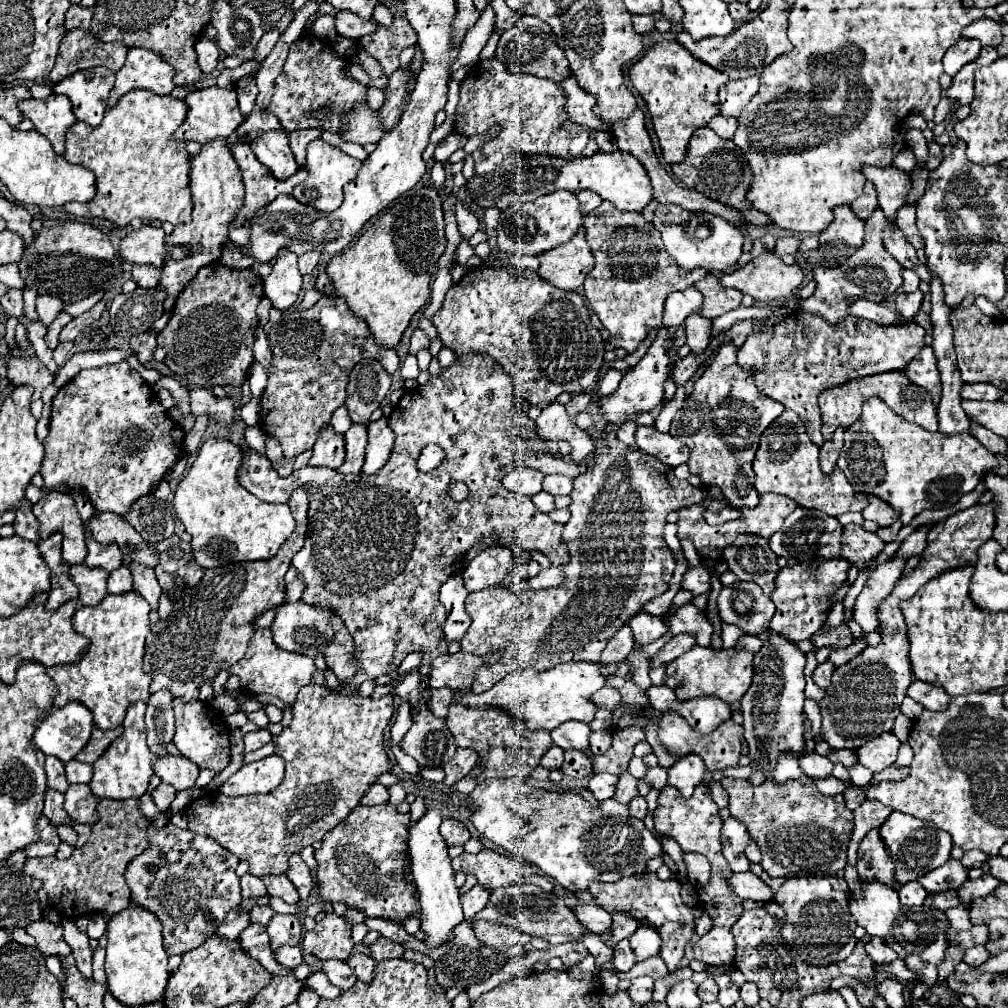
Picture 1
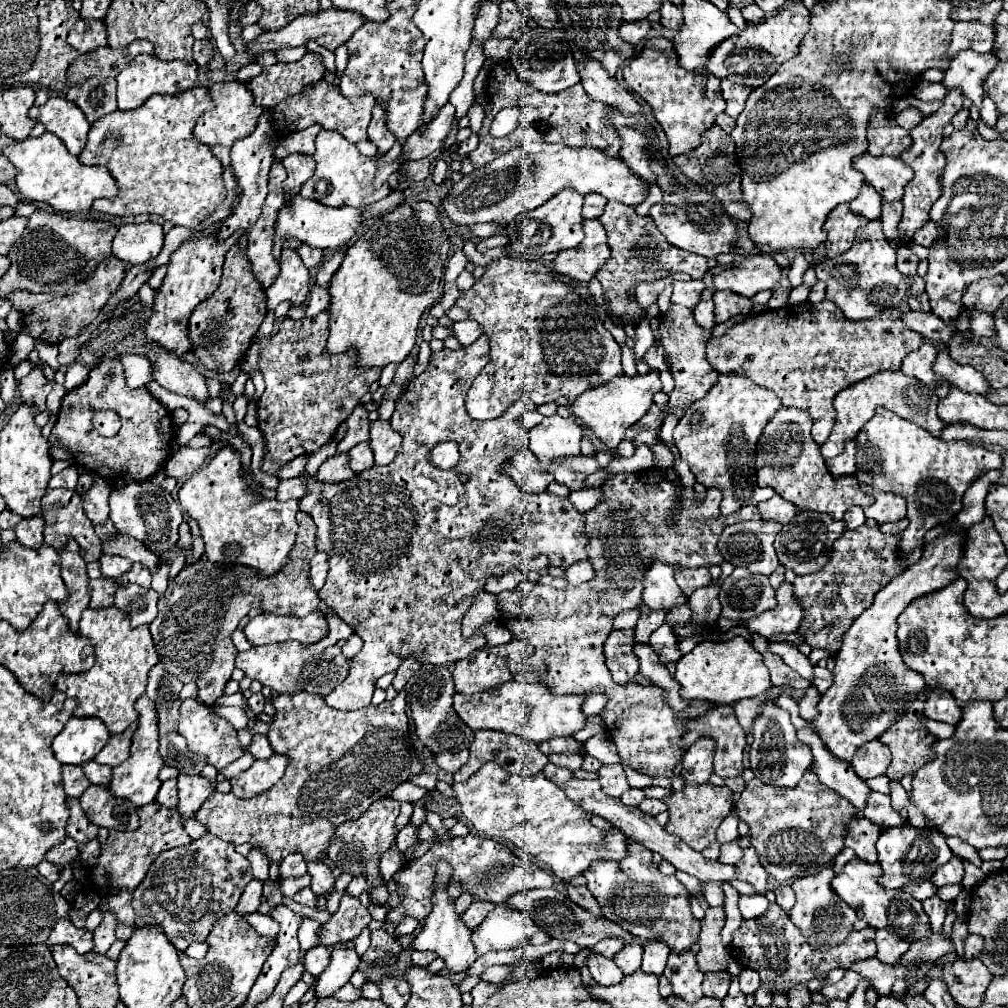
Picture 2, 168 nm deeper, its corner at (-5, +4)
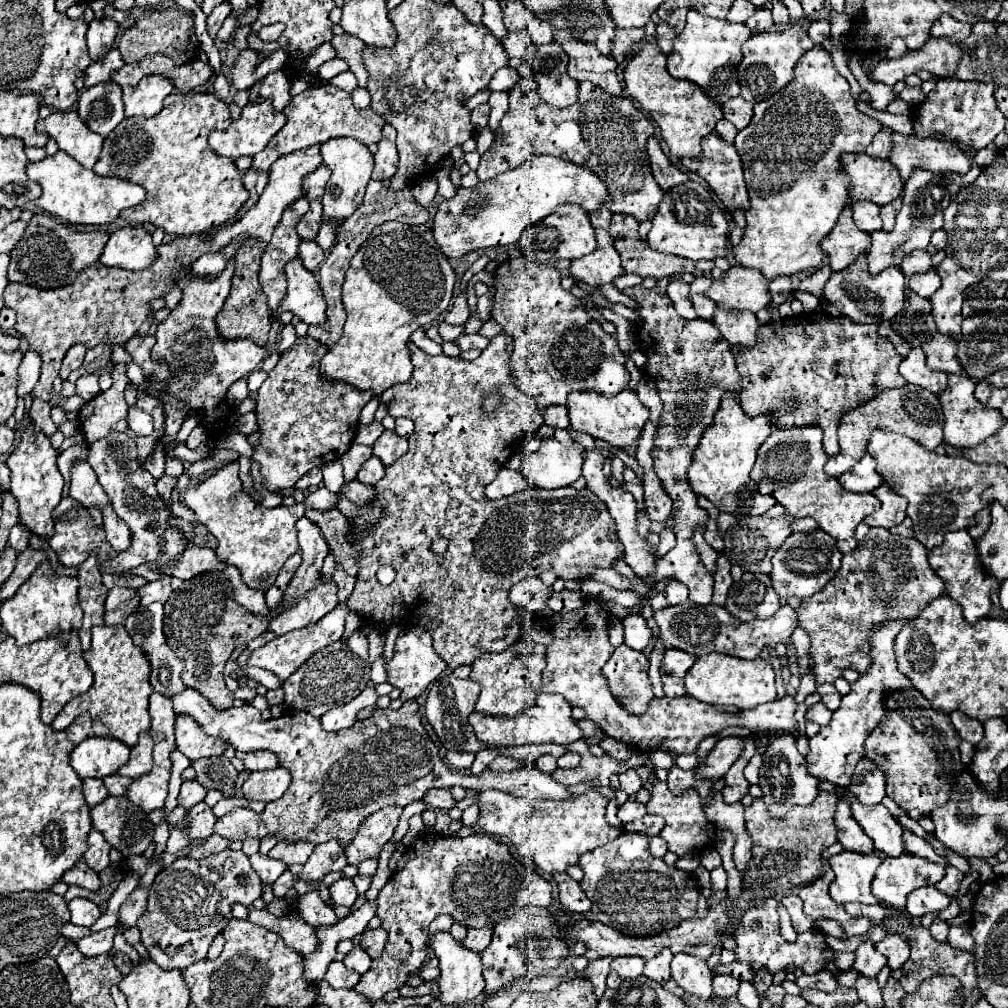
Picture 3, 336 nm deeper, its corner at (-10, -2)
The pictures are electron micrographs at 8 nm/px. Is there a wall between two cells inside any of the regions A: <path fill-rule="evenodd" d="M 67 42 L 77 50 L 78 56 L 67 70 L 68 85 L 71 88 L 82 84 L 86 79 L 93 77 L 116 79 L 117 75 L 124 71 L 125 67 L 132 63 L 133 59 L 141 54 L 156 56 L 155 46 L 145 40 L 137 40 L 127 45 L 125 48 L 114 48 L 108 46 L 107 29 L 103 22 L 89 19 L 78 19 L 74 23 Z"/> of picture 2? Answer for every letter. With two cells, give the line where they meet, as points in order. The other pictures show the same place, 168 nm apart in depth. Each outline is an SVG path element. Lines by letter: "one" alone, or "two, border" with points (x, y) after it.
A: two, border (107, 46), (100, 46), (87, 54), (78, 56)

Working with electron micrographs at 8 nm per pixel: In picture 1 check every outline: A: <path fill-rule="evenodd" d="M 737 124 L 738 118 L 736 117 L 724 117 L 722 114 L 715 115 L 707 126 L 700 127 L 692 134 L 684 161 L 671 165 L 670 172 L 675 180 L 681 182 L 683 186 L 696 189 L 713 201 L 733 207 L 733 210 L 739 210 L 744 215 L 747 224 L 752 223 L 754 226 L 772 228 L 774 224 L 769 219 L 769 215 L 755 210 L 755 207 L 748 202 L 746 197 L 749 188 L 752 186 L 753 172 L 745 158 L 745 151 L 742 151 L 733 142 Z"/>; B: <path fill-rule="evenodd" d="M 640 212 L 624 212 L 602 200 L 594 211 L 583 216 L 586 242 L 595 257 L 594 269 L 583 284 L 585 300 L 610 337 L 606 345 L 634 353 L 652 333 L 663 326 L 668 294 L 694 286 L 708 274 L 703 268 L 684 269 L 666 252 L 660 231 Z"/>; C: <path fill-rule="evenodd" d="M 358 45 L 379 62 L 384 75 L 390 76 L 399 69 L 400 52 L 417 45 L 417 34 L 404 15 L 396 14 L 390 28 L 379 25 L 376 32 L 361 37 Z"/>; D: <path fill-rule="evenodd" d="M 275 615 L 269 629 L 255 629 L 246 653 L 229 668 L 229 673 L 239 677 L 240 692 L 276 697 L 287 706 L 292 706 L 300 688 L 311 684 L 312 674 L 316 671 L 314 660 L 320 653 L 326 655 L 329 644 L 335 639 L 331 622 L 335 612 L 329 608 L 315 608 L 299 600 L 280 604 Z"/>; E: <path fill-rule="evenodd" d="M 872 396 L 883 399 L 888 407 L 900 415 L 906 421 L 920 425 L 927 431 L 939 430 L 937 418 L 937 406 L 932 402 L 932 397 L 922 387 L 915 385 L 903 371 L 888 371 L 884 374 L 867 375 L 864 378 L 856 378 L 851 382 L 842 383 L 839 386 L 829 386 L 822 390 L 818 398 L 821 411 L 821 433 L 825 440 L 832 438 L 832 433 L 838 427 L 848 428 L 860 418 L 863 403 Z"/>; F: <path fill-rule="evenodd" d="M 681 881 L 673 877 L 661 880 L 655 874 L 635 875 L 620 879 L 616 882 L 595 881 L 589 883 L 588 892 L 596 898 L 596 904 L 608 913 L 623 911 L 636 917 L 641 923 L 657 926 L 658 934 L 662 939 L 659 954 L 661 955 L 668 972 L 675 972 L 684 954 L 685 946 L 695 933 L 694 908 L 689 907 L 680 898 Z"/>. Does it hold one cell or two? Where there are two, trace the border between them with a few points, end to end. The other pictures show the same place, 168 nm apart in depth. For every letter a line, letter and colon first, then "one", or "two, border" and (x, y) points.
A: two, border (706, 126), (723, 138), (732, 140)
B: one
C: one
D: two, border (269, 627), (272, 639), (279, 646), (288, 651), (307, 654), (314, 659)
E: one
F: one

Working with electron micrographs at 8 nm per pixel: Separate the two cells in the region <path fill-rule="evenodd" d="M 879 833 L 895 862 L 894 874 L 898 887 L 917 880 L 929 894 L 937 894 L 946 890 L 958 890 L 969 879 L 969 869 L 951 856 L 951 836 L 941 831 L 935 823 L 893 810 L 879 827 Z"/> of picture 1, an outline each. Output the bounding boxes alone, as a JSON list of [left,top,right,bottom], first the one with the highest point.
[[879,810,953,887],[917,856,969,894]]

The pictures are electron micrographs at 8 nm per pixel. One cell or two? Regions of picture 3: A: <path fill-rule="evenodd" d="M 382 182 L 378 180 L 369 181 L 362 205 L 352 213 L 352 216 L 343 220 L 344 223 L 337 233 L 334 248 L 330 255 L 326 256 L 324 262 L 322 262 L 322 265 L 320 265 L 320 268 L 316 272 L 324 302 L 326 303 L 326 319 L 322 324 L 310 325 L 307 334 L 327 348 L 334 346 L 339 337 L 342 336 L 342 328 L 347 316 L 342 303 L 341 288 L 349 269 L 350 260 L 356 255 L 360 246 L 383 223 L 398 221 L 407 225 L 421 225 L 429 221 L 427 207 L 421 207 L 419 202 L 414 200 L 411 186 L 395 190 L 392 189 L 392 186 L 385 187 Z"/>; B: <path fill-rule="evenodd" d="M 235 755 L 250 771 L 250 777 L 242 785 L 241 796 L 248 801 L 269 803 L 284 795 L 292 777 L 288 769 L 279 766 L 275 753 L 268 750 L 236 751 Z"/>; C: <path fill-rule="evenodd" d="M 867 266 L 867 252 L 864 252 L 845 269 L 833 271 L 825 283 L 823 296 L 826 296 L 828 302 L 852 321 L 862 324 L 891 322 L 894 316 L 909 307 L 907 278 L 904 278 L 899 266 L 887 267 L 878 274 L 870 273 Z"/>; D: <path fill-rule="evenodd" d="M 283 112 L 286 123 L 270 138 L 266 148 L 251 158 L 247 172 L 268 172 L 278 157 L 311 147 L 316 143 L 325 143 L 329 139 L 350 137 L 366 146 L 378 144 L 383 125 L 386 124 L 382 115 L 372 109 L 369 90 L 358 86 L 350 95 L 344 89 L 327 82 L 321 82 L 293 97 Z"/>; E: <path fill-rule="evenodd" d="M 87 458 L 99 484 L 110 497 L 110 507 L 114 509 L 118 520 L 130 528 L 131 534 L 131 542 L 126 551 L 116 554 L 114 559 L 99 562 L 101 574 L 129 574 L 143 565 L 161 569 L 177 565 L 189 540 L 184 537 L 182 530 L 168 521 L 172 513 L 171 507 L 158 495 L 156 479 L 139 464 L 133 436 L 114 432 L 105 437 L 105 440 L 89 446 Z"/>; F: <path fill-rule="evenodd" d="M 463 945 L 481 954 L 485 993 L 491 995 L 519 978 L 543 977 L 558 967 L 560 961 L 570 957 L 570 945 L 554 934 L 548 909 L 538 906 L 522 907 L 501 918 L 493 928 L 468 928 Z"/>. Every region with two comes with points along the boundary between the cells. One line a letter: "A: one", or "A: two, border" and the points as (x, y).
A: one
B: two, border (278, 766), (264, 769), (250, 772)
C: one
D: two, border (351, 95), (351, 102), (357, 108), (370, 106)
E: one
F: two, border (492, 928), (490, 941), (481, 954)

